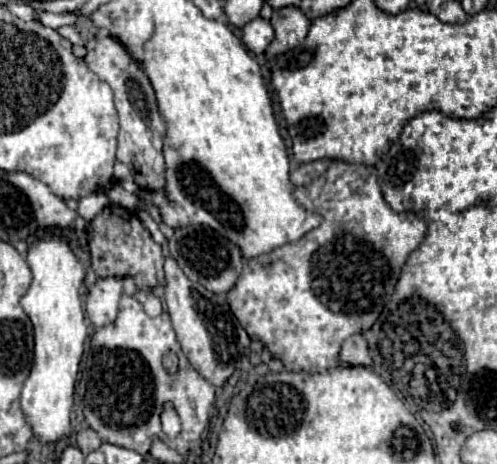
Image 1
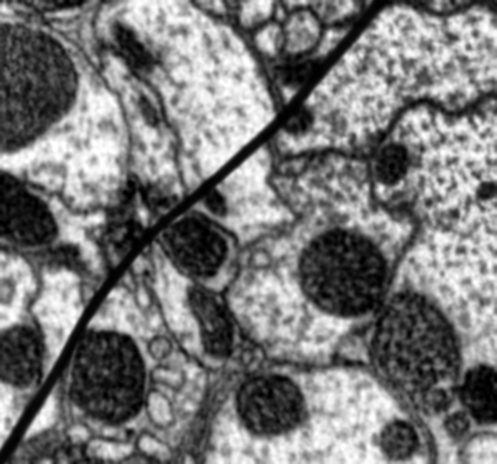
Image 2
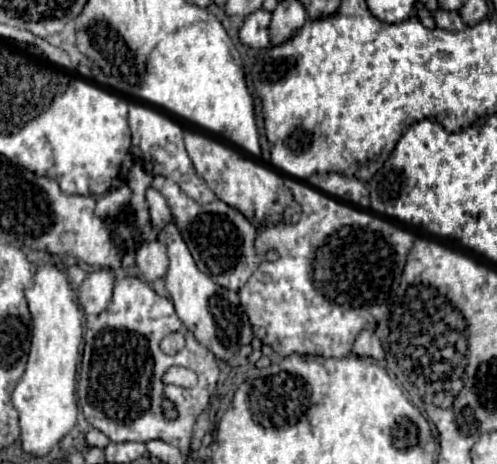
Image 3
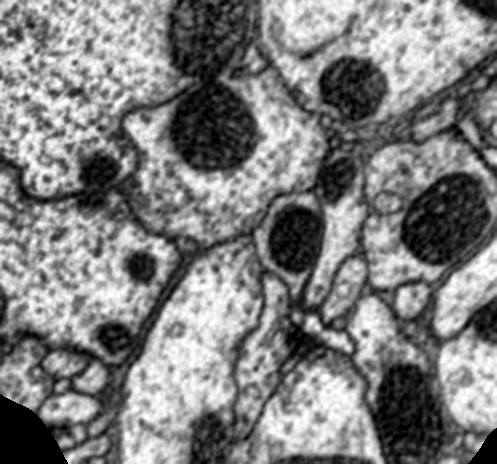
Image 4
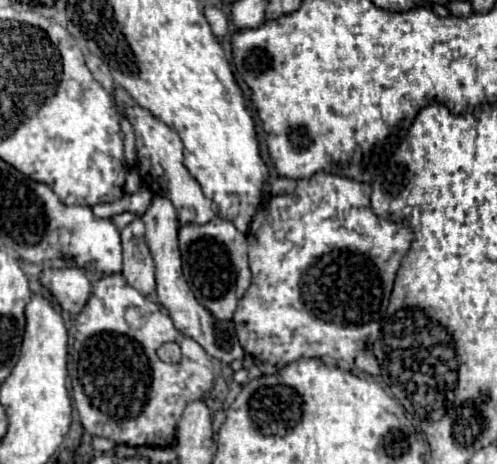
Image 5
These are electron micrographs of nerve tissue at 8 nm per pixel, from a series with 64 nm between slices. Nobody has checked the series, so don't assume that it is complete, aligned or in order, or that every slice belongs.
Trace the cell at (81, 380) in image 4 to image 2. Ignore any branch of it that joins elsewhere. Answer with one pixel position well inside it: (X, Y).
(268, 39)

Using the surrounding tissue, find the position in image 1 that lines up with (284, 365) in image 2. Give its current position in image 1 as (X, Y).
(289, 369)

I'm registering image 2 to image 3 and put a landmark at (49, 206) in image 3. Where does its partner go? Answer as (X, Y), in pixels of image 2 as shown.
(54, 223)

